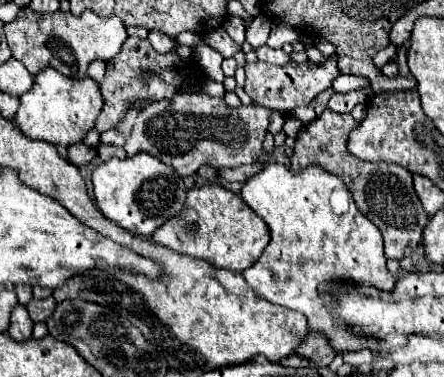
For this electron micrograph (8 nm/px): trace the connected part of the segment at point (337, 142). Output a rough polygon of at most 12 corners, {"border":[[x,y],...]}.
{"border":[[324,111],[298,133],[290,169],[342,177],[384,237],[410,257],[428,215],[412,173],[348,153],[358,121]]}

